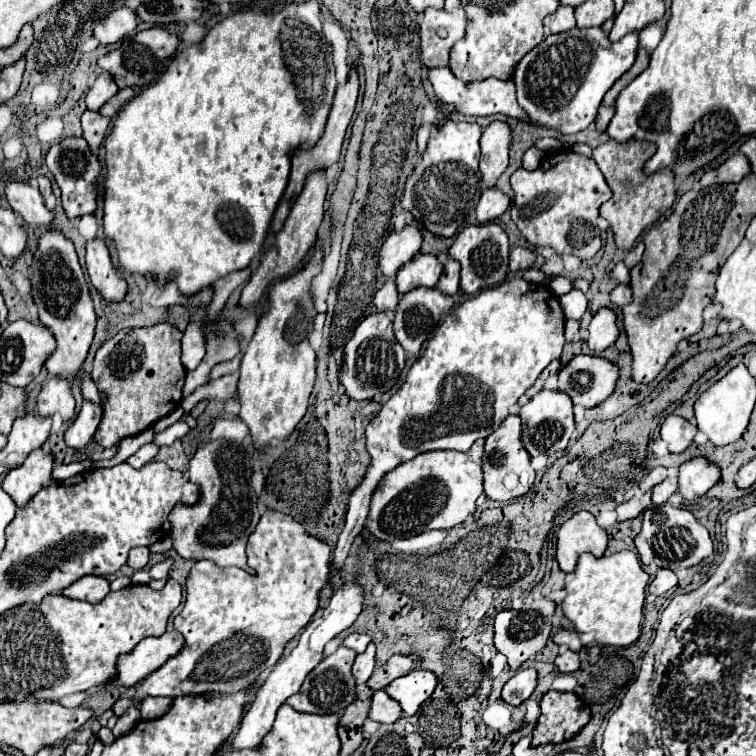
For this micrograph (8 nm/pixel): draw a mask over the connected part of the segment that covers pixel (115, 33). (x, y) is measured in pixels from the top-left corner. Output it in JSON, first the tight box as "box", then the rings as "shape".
{"box":[92,8,138,46],"shape":[[[116,8],[96,24],[96,28],[92,30],[92,36],[100,42],[100,46],[108,46],[118,42],[126,34],[132,34],[136,26],[138,26],[138,18],[134,10]]]}

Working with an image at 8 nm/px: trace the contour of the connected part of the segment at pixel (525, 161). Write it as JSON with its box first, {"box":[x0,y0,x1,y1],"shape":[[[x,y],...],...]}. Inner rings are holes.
{"box":[522,148,544,170],"shape":[[[538,148],[526,150],[526,154],[522,156],[522,168],[524,170],[534,170],[534,168],[540,166],[542,158],[544,158],[544,152],[542,150],[538,150]]]}

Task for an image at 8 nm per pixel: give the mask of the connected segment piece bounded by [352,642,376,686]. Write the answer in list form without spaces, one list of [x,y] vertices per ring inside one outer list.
[[[370,642],[370,646],[368,646],[360,656],[356,656],[356,660],[354,660],[352,674],[354,674],[358,686],[362,686],[362,684],[372,676],[372,672],[374,672],[374,664],[376,664],[374,650],[376,650],[376,648],[374,648],[374,644]]]

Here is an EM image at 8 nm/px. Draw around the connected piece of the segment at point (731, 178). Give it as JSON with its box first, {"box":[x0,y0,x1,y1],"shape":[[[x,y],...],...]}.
{"box":[698,152,750,186],"shape":[[[736,152],[736,154],[732,154],[726,162],[722,162],[720,166],[704,172],[698,182],[700,182],[702,186],[722,184],[722,182],[740,182],[748,172],[750,172],[748,160],[746,160],[740,152]]]}

